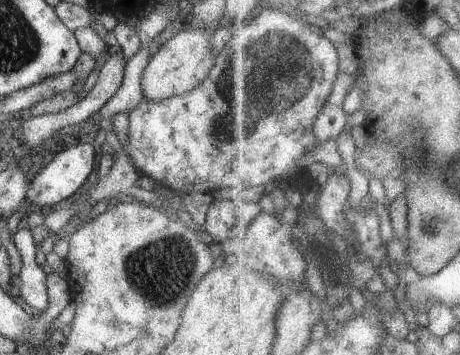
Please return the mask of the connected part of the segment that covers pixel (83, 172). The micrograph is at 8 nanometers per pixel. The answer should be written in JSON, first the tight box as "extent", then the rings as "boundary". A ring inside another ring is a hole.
{"extent":[28,141,96,209],"boundary":[[[77,141],[70,144],[67,150],[56,154],[52,162],[29,182],[28,205],[31,204],[34,209],[39,209],[54,206],[69,198],[84,185],[94,170],[94,164],[96,164],[96,150],[94,150],[93,144],[81,144]]]}

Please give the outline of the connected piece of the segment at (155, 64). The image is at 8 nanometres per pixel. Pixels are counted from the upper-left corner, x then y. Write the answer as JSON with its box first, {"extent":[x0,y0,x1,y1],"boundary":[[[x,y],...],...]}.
{"extent":[142,25,216,101],"boundary":[[[188,25],[174,38],[159,43],[153,49],[153,56],[142,73],[143,96],[152,101],[162,101],[196,89],[209,76],[209,71],[216,66],[215,58],[210,48],[208,32]]]}

